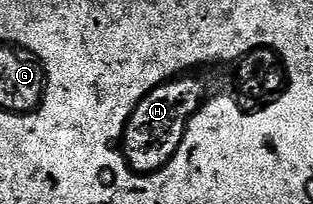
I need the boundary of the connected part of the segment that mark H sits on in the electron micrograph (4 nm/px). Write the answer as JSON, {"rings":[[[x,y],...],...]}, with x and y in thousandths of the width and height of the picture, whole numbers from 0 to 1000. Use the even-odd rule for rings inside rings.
{"rings":[[[821,206],[821,225],[770,245],[770,265],[744,265],[744,284],[613,304],[514,382],[502,422],[476,422],[476,441],[425,500],[425,539],[399,559],[387,711],[415,799],[466,794],[476,809],[466,819],[511,824],[565,794],[572,745],[559,721],[591,716],[604,618],[617,618],[620,588],[668,539],[681,500],[744,500],[783,578],[812,578],[818,559],[847,559],[847,539],[872,539],[923,441],[936,441],[936,343],[923,343],[904,250],[859,225],[859,206]],[[527,711],[540,711],[540,735],[514,735]]]}

